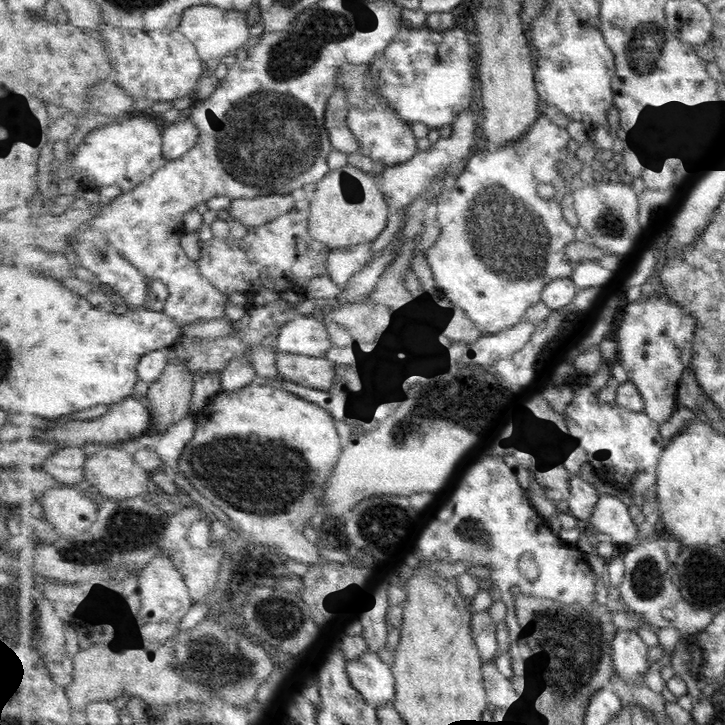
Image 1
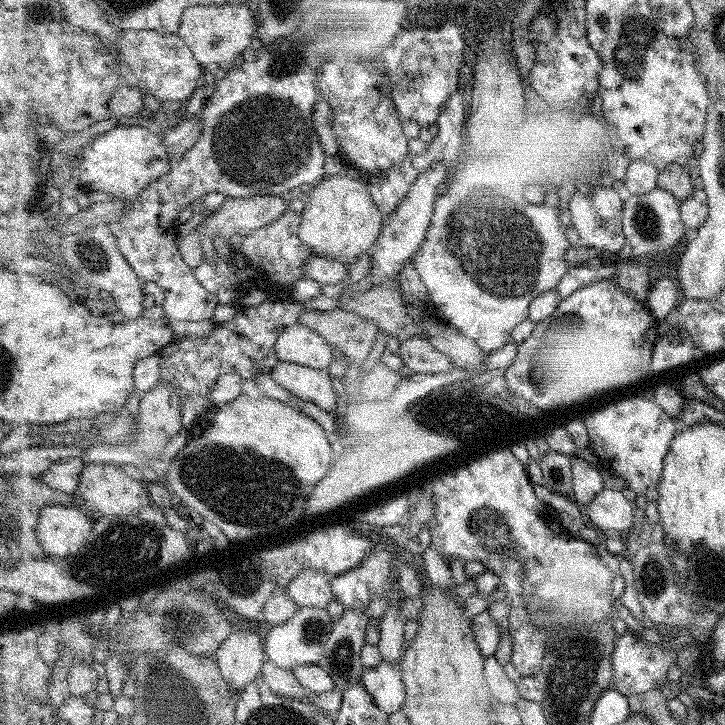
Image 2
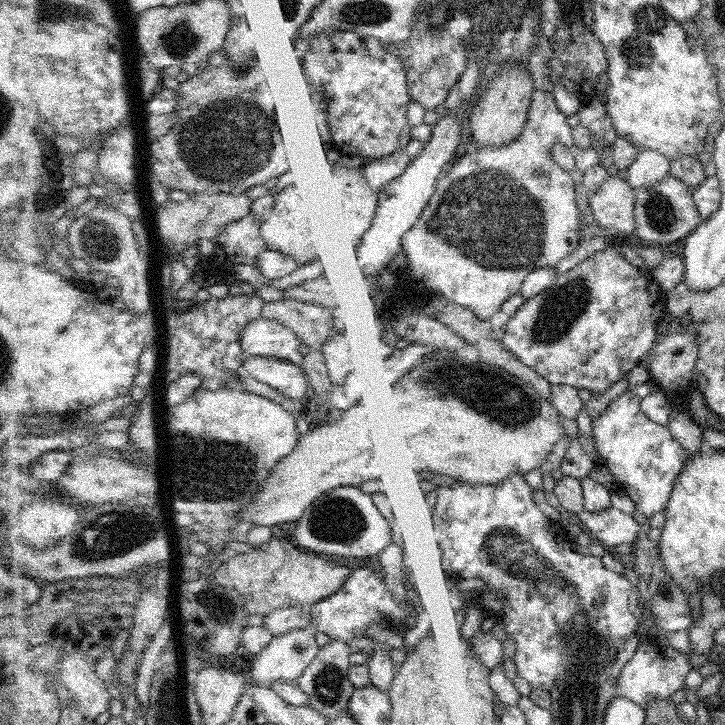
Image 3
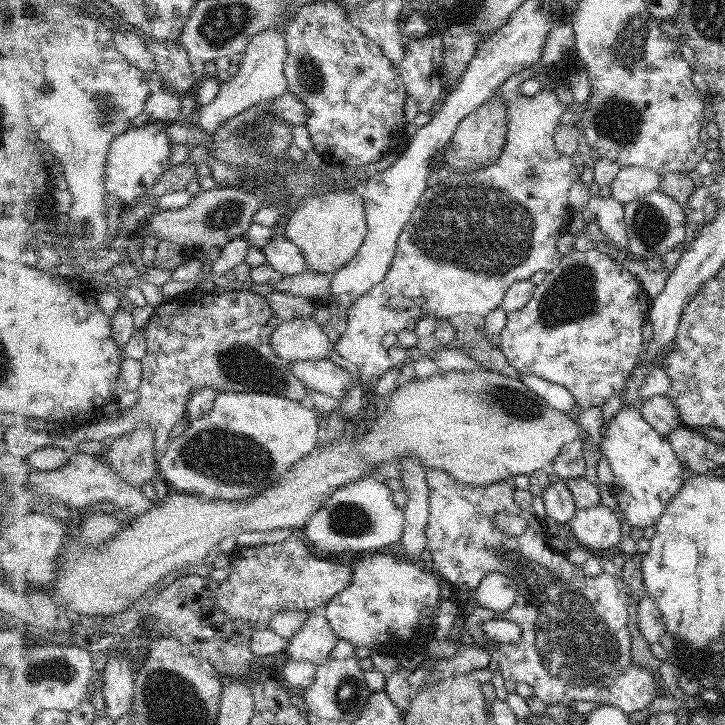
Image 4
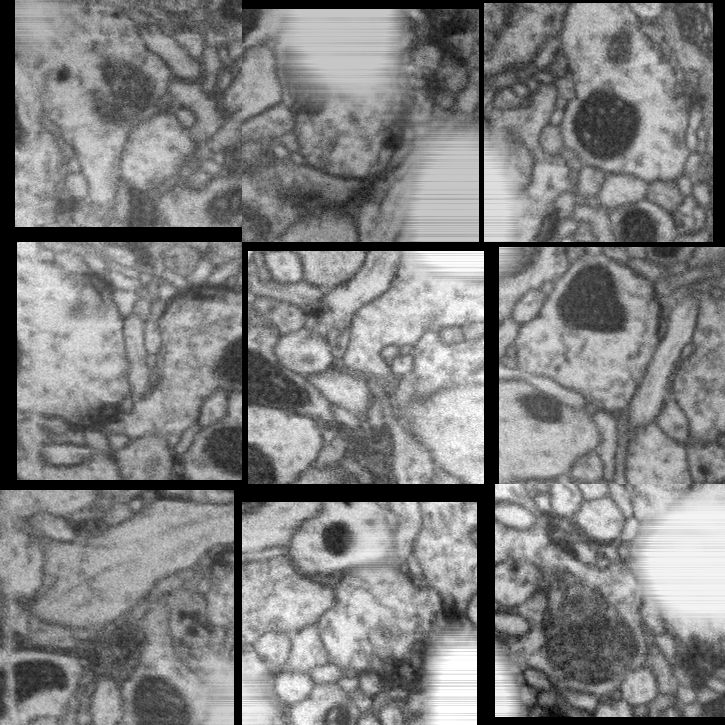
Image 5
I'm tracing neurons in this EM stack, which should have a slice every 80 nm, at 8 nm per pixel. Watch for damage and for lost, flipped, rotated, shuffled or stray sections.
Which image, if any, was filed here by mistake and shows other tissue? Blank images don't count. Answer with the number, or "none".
none

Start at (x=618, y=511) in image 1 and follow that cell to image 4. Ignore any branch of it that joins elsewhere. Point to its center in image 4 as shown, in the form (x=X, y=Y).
(x=597, y=528)

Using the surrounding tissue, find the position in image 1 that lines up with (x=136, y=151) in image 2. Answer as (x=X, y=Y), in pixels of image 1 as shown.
(x=138, y=149)

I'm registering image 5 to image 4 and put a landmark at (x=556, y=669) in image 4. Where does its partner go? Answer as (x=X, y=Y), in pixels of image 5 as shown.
(x=567, y=661)

